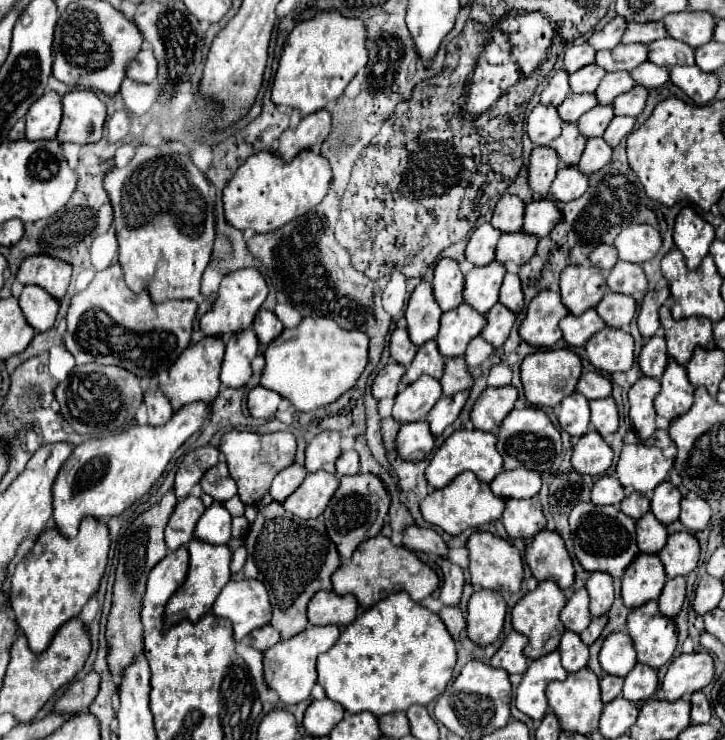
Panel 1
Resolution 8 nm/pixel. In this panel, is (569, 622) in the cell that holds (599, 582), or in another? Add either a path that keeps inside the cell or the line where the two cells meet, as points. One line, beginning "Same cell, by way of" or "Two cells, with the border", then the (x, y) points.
Two cells, with the border (586, 587), (590, 598), (589, 610), (592, 617)

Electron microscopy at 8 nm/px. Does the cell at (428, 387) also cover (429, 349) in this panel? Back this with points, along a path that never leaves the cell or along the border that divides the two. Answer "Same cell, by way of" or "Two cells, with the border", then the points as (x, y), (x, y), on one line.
Two cells, with the border (401, 387), (408, 386), (409, 384), (416, 382), (421, 376), (424, 375), (429, 375), (430, 377), (440, 380)

